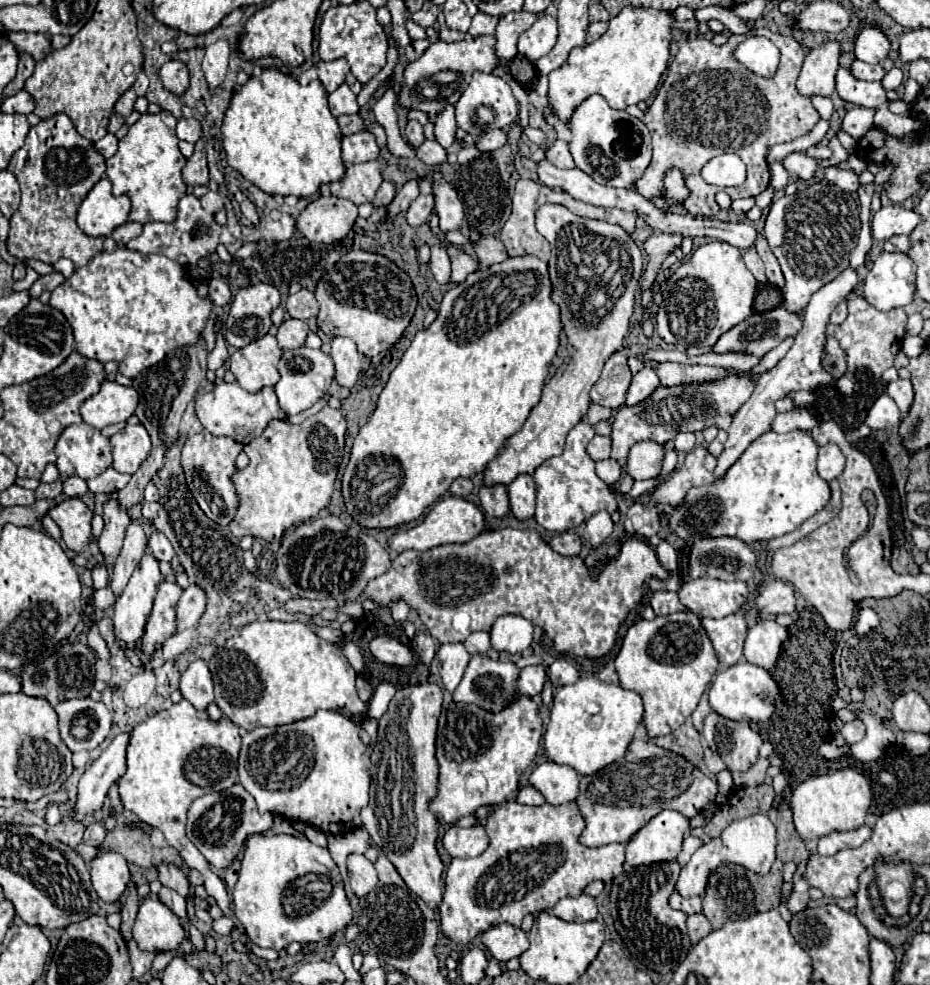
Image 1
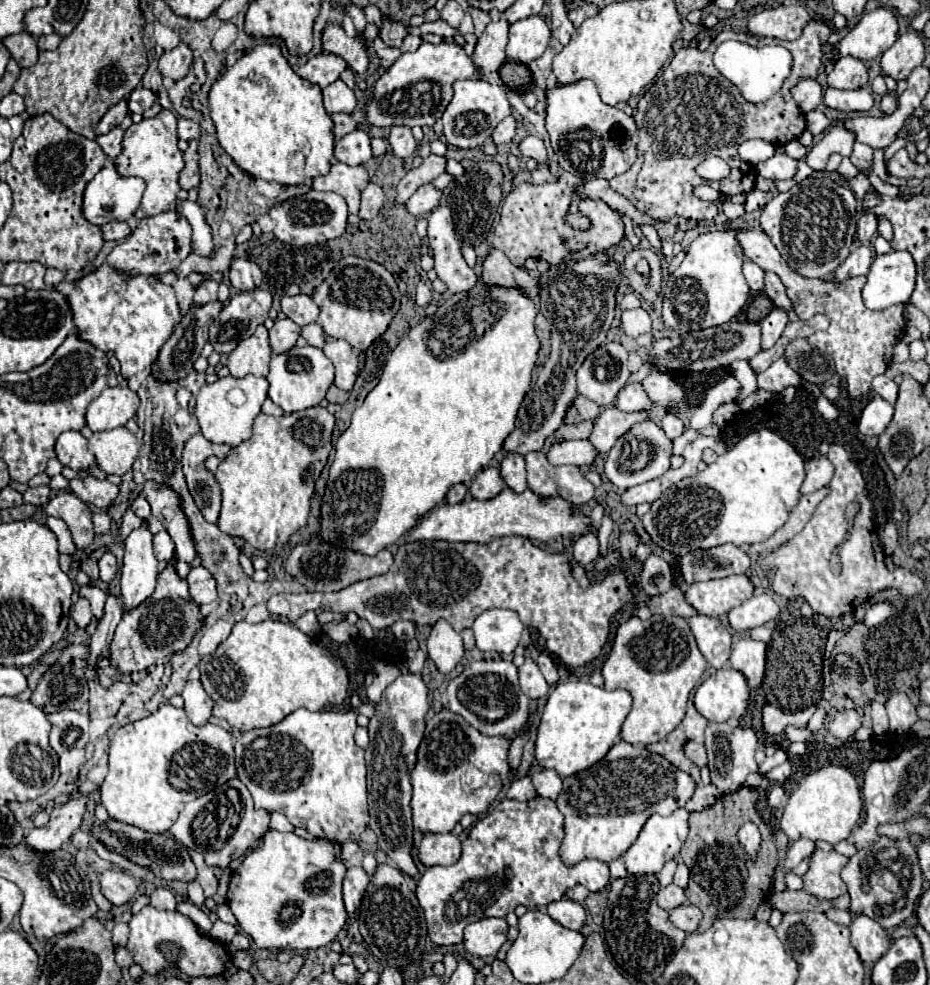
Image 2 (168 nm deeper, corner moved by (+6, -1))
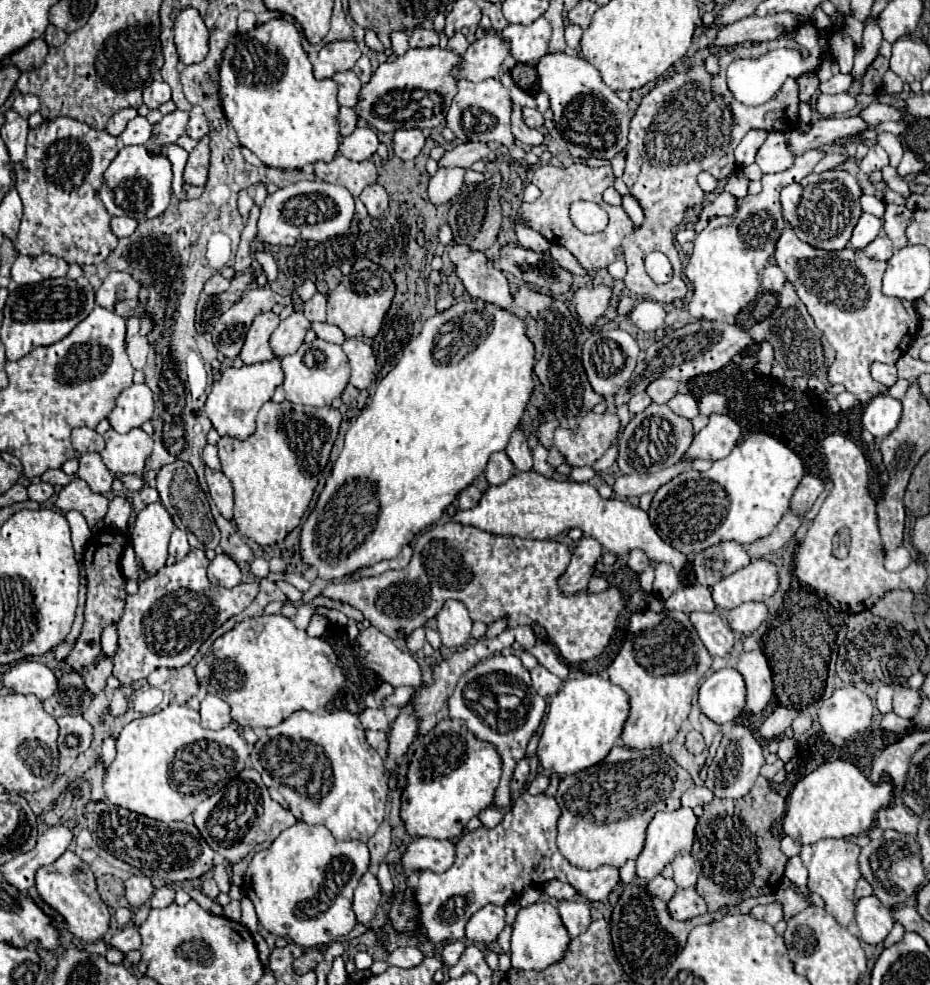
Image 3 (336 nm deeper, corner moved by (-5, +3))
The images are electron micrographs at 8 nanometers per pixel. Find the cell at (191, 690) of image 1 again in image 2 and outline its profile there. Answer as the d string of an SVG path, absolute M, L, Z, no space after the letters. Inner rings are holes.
M187 680L181 696L185 700L185 712L187 712L189 720L193 724L197 724L197 726L205 724L209 720L209 716L211 716L213 700L203 690L201 680Z

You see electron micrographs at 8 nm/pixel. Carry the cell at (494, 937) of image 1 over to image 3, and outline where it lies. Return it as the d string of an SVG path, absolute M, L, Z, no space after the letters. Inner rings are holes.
M484 906L466 924L466 938L470 942L494 942L504 928L504 908Z

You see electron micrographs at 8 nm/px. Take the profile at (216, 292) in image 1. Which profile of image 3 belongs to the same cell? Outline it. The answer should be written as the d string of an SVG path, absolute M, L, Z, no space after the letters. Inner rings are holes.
M214 274L208 282L206 282L206 286L204 286L204 292L208 294L208 296L216 296L216 294L222 294L226 288L230 286L230 280L226 280L226 278L222 278L220 274Z

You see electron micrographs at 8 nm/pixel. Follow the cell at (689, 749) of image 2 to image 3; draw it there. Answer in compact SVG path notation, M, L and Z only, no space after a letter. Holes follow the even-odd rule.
M690 730L690 732L686 734L686 742L684 742L684 746L686 746L688 752L692 752L692 754L700 754L700 752L704 750L704 738L702 738L702 734L696 732L696 730Z

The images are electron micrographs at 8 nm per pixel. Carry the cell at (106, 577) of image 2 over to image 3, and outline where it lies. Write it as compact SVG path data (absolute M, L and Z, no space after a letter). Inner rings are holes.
M128 546L128 548L124 550L120 566L122 566L122 574L124 574L128 580L138 580L138 576L140 576L140 566L138 566L138 560L136 560L136 554L134 554L132 546Z

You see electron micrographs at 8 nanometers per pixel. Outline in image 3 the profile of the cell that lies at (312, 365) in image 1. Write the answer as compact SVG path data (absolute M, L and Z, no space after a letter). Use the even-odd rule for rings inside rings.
M316 338L310 344L302 344L296 354L282 358L282 370L286 374L284 378L286 400L304 406L328 406L336 396L344 392L350 380L350 366L342 346L324 342L320 338Z

